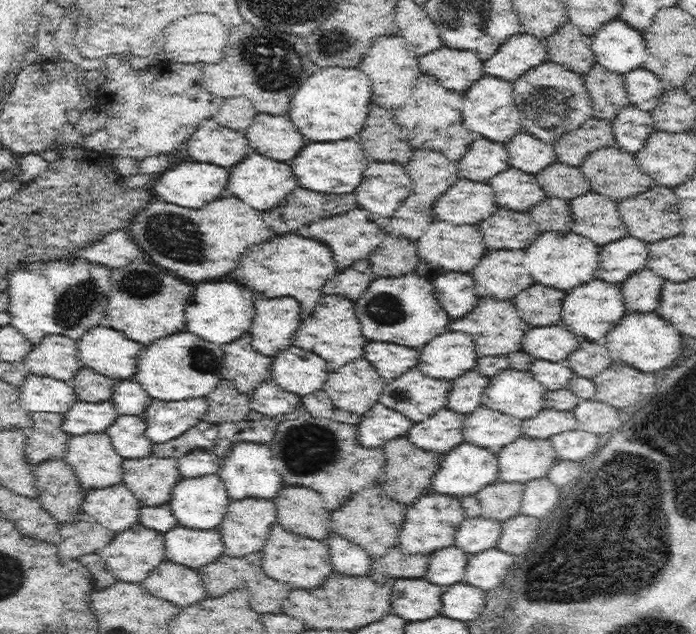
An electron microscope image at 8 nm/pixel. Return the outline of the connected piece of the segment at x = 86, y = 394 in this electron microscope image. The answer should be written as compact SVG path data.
M83 367L71 382L76 388L77 400L90 404L110 401L116 389L116 383L117 381L90 367Z

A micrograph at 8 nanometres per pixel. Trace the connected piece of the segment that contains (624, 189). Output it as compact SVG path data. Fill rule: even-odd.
M618 146L602 148L601 151L586 159L580 168L584 176L590 181L593 190L598 194L608 196L617 205L622 200L636 198L636 196L648 192L650 188L654 188L654 180L650 180L650 176L646 176L642 172L635 155L628 154L628 152L620 149ZM640 174L642 174L642 180L640 180Z

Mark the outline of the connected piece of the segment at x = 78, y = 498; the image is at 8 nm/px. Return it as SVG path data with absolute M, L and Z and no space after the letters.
M64 459L36 465L36 488L41 505L61 524L76 524L84 512L88 491Z

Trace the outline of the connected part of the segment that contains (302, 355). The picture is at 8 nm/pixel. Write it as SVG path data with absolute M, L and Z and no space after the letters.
M292 346L274 357L271 367L273 381L295 395L312 395L323 390L329 382L326 361L314 352Z

